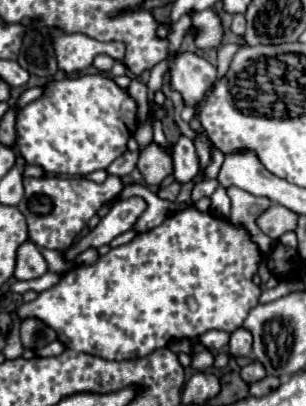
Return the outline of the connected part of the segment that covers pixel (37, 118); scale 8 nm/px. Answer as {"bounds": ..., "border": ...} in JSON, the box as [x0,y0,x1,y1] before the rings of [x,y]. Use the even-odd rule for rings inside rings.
{"bounds":[16,76,138,176],"border":[[[66,76],[64,80],[48,82],[44,94],[18,112],[16,150],[28,164],[40,166],[46,174],[86,176],[94,170],[108,168],[128,150],[126,142],[138,128],[136,112],[136,100],[110,76]]]}

